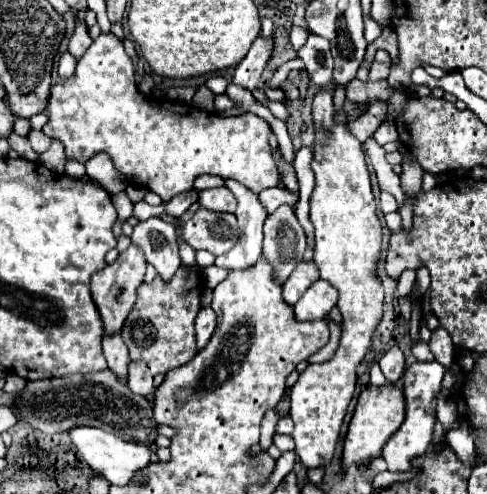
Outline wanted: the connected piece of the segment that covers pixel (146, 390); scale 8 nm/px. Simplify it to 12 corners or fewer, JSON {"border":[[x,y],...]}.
{"border":[[140,361],[128,367],[132,393],[148,397],[154,391],[152,373]]}

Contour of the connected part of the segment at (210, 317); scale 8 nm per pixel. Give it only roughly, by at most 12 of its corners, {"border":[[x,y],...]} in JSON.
{"border":[[202,307],[196,317],[196,341],[202,349],[216,327],[212,307]]}

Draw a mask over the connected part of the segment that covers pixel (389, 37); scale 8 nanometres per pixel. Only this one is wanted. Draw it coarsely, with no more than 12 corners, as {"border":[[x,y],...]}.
{"border":[[390,25],[368,44],[364,60],[372,63],[386,47],[392,63],[398,61],[397,35]]}

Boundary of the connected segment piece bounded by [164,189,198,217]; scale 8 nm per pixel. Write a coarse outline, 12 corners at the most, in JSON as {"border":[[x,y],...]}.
{"border":[[198,191],[176,195],[164,203],[166,213],[180,217],[188,211]]}

